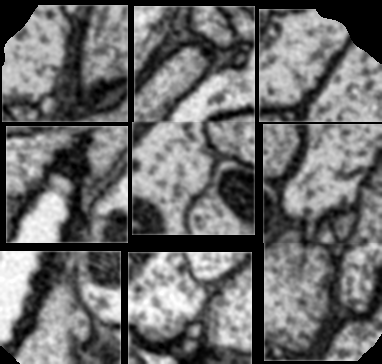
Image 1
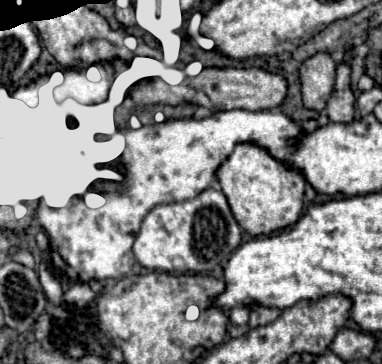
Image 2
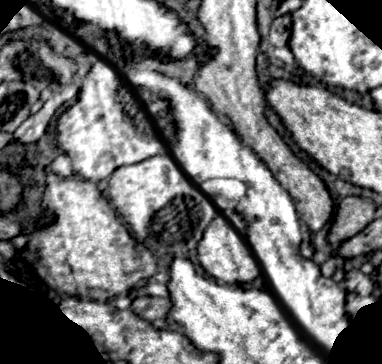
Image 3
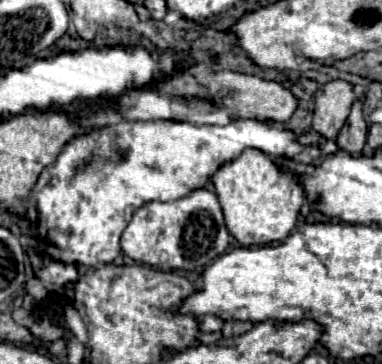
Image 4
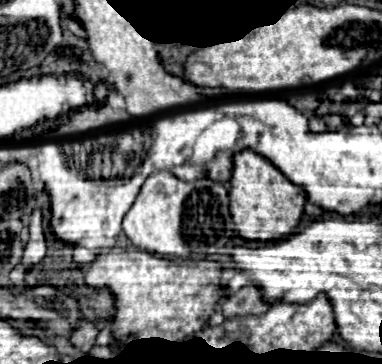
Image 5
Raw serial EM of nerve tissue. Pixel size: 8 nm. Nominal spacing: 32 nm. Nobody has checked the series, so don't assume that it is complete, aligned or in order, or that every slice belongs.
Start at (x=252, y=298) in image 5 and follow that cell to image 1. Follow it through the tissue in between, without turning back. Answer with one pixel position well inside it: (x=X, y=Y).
(x=343, y=223)

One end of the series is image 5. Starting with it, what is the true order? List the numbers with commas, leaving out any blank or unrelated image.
5, 3, 1, 2, 4

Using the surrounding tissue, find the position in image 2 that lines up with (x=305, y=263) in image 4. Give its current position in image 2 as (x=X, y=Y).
(x=317, y=242)

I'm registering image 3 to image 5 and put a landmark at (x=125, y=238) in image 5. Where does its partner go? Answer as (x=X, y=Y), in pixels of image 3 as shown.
(x=108, y=183)

